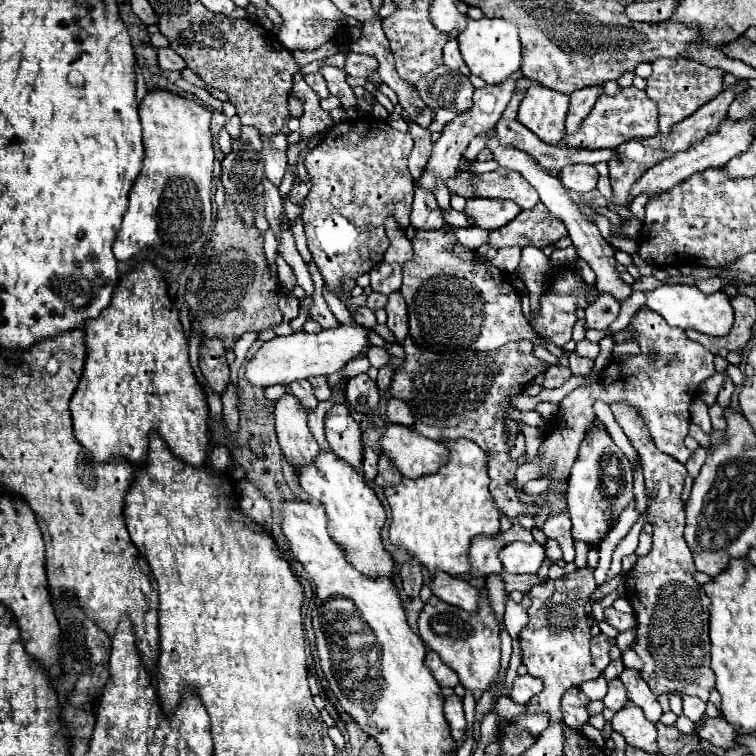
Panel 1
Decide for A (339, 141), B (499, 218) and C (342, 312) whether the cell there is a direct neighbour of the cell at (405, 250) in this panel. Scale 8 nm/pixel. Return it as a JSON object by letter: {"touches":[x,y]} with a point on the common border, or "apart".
{"A":{"touches":[388,235]},"B":"apart","C":"apart"}

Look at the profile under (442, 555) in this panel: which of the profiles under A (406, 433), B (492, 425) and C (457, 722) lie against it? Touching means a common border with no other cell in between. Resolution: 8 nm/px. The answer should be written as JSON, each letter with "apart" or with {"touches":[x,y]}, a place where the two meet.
{"A":{"touches":[437,470]},"B":{"touches":[489,490]},"C":"apart"}

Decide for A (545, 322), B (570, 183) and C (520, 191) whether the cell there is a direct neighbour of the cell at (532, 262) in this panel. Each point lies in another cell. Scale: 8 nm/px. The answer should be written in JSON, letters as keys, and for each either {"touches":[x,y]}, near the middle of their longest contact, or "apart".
{"A":{"touches":[539,302]},"B":"apart","C":"apart"}

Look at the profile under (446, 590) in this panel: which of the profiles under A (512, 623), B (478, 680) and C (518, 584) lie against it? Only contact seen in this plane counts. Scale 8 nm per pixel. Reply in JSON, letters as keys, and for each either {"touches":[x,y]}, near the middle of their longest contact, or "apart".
{"A":"apart","B":{"touches":[460,607]},"C":"apart"}

